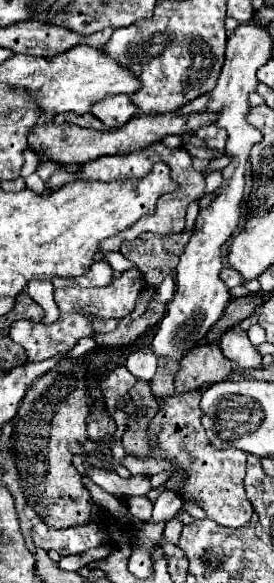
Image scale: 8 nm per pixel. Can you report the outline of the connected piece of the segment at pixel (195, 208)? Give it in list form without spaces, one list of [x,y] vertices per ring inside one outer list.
[[[198,198],[196,201],[192,202],[187,209],[186,217],[185,217],[185,230],[192,231],[195,224],[195,218],[197,217],[197,214],[199,213],[199,200],[202,198]]]

